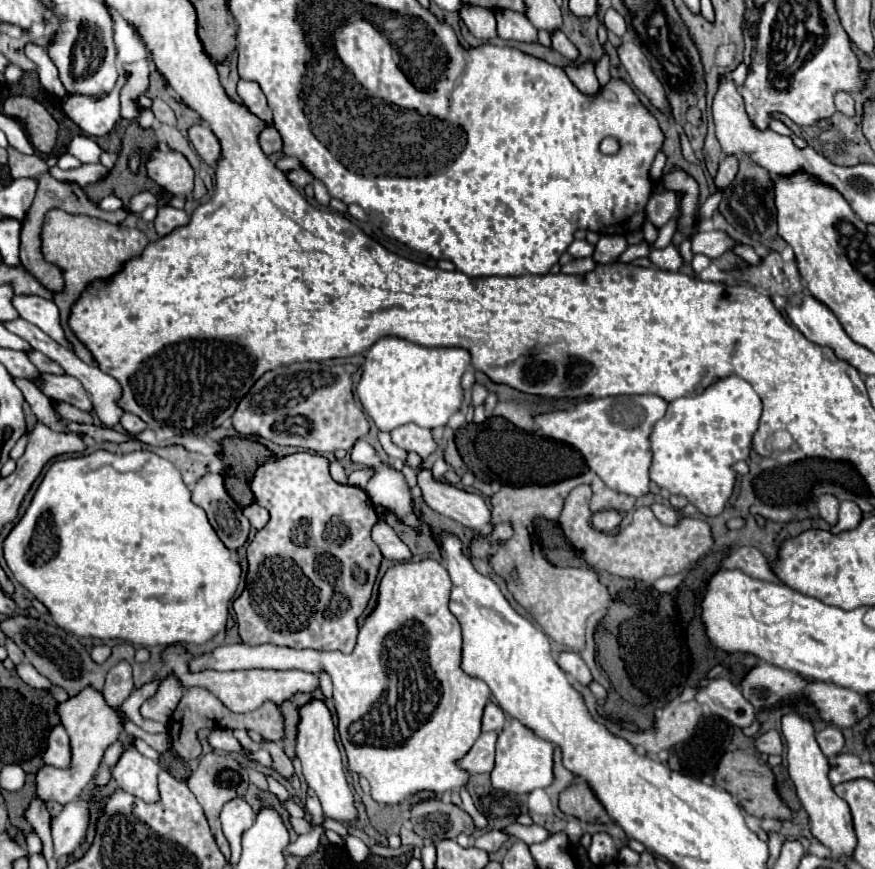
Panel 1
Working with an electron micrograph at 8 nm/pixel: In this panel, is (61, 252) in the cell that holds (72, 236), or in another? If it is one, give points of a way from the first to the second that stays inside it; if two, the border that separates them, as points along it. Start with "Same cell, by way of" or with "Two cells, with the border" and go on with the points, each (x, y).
Same cell, by way of (70, 245)

